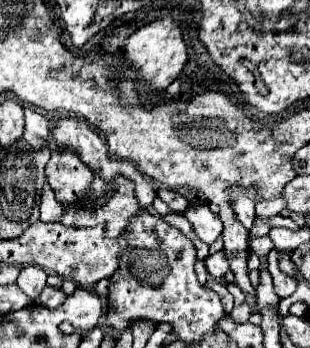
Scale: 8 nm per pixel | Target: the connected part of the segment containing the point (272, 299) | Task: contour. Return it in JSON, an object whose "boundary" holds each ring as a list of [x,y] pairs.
{"boundary":[[[267,269],[260,271],[260,281],[256,289],[256,295],[258,312],[261,312],[267,306],[278,309],[279,298],[274,292],[273,280]]]}

